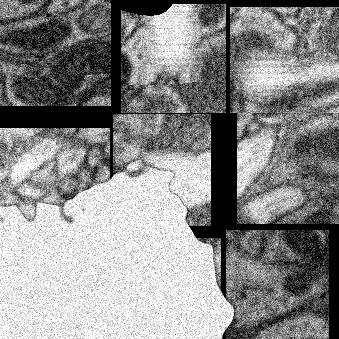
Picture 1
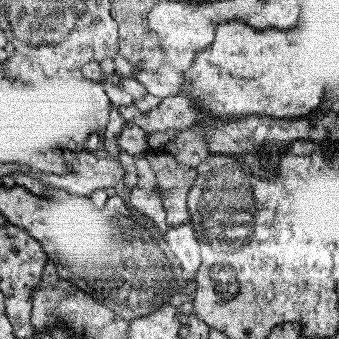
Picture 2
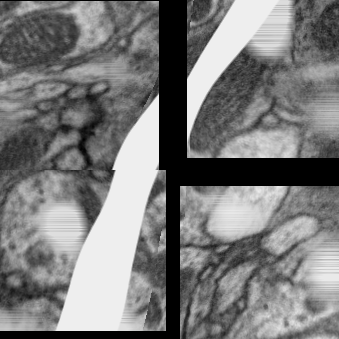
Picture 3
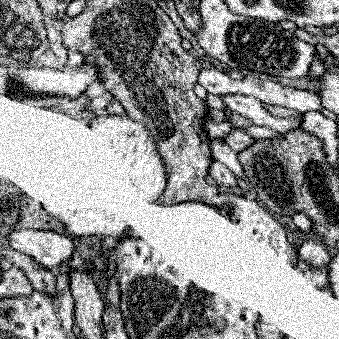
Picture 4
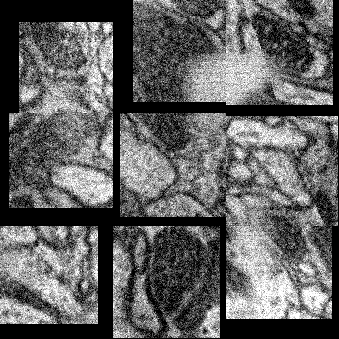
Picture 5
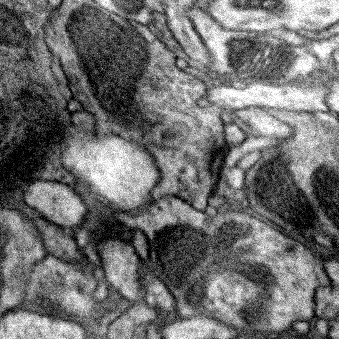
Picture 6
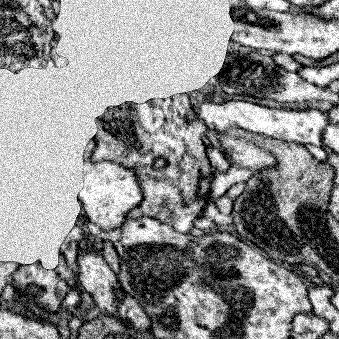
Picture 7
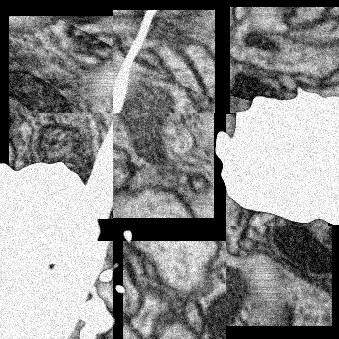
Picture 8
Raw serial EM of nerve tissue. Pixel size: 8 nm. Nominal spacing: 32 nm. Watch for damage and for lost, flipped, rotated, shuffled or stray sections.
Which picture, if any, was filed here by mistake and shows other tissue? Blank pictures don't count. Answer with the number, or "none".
2

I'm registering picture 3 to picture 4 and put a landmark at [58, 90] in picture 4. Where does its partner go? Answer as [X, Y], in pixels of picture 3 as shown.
[310, 92]

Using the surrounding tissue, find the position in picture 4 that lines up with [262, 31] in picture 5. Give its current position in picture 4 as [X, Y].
[239, 37]

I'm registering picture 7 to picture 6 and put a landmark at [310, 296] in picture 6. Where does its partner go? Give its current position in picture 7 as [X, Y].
[287, 318]

